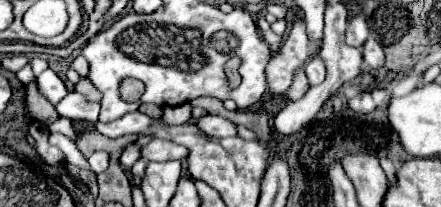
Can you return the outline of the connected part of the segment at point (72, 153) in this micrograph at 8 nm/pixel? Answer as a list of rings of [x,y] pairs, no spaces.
[[[50,134],[50,144],[58,146],[64,152],[68,166],[76,166],[76,168],[82,168],[83,170],[90,169],[87,159],[80,154],[76,144],[72,140],[68,140],[64,134]]]

